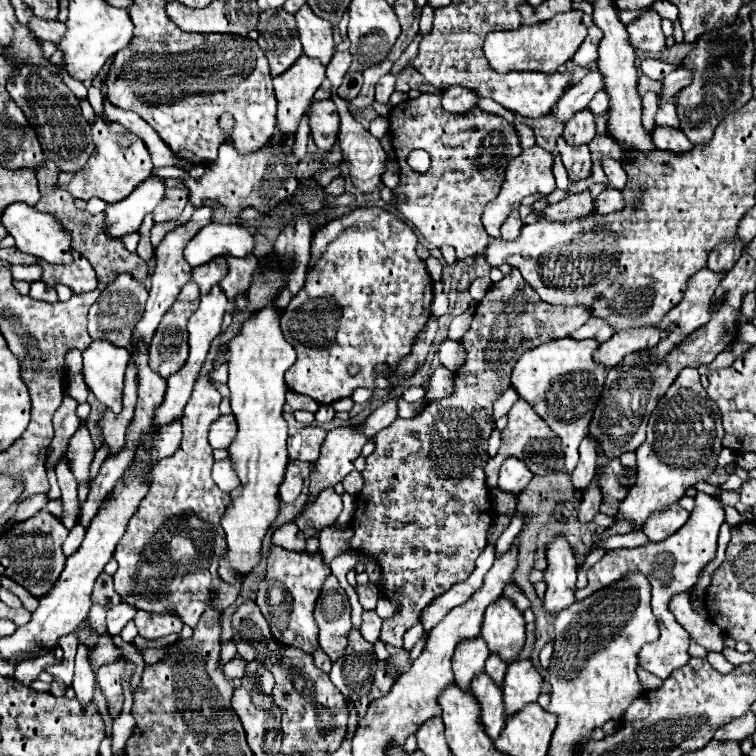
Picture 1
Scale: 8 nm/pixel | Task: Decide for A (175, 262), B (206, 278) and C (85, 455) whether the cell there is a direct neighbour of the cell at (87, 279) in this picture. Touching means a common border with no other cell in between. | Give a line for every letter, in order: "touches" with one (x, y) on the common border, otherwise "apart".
A: apart
B: apart
C: apart

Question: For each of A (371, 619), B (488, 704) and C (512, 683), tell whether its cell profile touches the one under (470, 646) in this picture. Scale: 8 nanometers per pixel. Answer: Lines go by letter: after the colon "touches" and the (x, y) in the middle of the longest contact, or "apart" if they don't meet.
A: apart
B: touches (474, 678)
C: apart

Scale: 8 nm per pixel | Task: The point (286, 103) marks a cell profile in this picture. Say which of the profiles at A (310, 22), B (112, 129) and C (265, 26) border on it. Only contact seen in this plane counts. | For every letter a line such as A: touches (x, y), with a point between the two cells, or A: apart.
A: touches (314, 58)
B: apart
C: touches (287, 69)

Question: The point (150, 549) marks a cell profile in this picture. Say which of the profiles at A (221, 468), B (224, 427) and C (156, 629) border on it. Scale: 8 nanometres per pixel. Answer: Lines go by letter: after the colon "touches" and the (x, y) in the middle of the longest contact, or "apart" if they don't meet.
A: touches (211, 475)
B: touches (209, 431)
C: touches (162, 612)

